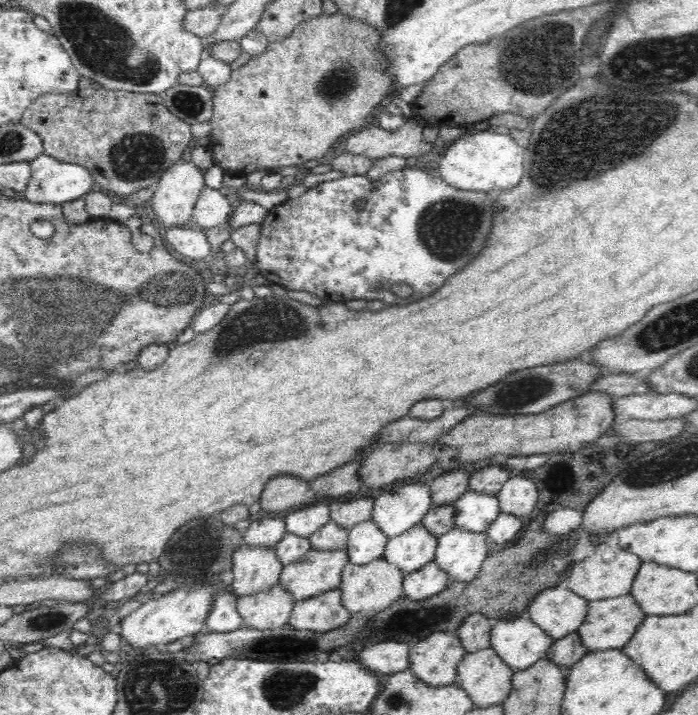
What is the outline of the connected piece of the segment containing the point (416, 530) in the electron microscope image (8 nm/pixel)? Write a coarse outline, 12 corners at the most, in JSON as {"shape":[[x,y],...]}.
{"shape":[[419,523],[382,558],[408,575],[432,562],[438,537]]}

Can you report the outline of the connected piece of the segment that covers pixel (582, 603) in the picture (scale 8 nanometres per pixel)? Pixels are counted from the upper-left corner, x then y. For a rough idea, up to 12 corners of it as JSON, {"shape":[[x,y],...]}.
{"shape":[[567,586],[539,591],[526,608],[554,639],[584,624],[589,600]]}

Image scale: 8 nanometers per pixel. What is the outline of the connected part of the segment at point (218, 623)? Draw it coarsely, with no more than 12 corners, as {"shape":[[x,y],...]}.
{"shape":[[221,594],[206,623],[210,632],[243,626],[238,596]]}

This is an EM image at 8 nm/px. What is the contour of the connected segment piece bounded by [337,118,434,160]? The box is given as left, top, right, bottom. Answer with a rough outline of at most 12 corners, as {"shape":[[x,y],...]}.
{"shape":[[408,118],[389,131],[368,126],[337,145],[381,159],[420,156],[434,147],[424,122]]}

